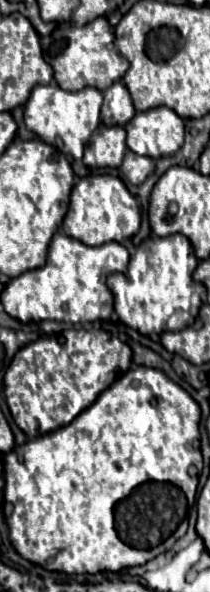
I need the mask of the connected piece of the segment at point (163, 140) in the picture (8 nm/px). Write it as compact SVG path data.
M155 107L141 113L125 125L127 147L139 155L173 155L183 145L183 119L169 107Z

